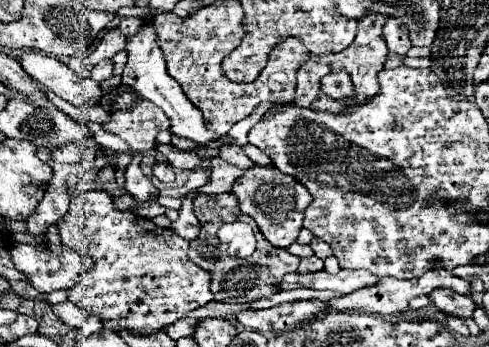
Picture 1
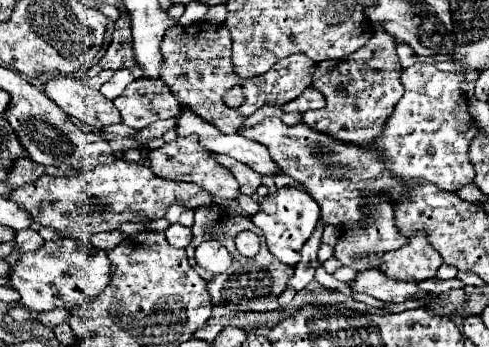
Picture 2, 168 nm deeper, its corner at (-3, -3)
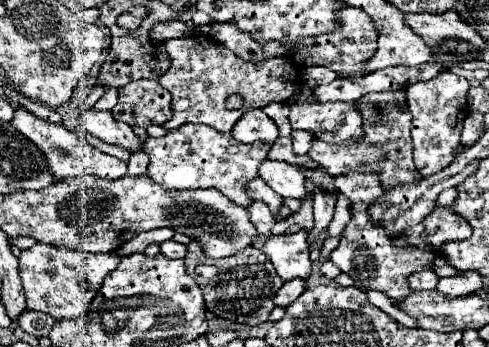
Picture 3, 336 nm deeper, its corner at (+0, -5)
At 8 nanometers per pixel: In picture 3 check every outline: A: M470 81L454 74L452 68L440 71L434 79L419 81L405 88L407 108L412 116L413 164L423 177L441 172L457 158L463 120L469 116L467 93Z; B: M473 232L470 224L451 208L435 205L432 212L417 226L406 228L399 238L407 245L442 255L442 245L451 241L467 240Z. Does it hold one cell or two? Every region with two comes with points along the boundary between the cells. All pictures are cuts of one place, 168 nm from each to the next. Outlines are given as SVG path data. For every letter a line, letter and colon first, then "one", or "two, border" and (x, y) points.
A: one
B: one

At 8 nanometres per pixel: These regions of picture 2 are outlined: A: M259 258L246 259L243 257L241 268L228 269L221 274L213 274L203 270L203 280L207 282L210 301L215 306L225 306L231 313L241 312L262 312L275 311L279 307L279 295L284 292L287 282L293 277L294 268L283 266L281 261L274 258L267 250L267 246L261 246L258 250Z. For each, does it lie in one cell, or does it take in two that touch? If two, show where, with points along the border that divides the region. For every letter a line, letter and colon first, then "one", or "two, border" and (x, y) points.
A: one

